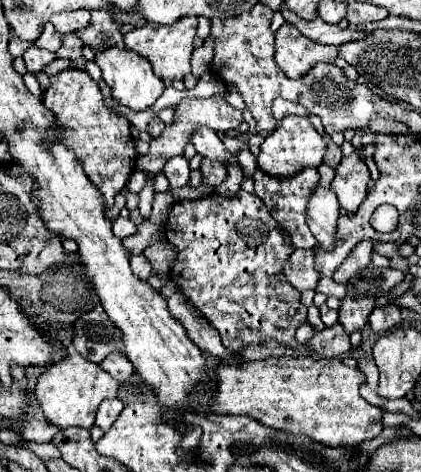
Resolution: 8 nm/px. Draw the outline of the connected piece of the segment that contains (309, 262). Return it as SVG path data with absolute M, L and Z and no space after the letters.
M295 249L293 255L287 259L283 273L297 291L315 289L315 285L319 281L319 273L315 271L315 251L313 249Z

